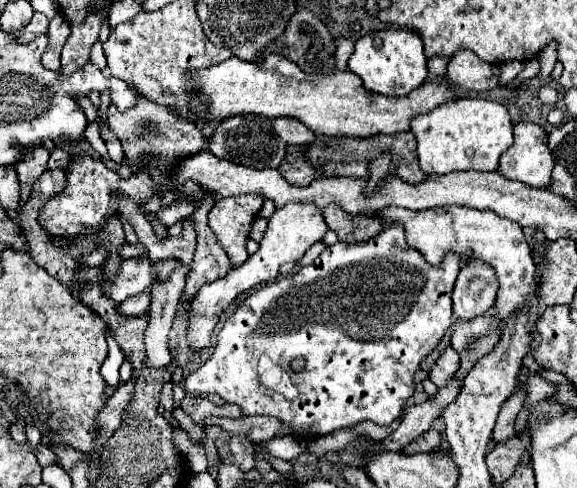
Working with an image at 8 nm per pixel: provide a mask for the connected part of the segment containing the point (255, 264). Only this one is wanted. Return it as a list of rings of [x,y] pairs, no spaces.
[[[290,203],[290,207],[282,207],[282,211],[274,211],[274,215],[268,221],[268,229],[264,233],[264,239],[260,241],[260,249],[248,257],[248,261],[240,267],[234,267],[226,277],[216,279],[212,283],[206,283],[200,287],[196,297],[190,301],[190,319],[188,319],[188,349],[190,353],[198,353],[212,343],[212,331],[218,323],[218,317],[226,311],[226,307],[244,291],[268,283],[278,275],[278,269],[282,263],[292,261],[296,263],[306,249],[310,249],[314,243],[322,241],[322,235],[326,231],[326,223],[322,219],[322,213],[318,207],[310,207],[304,203]]]

